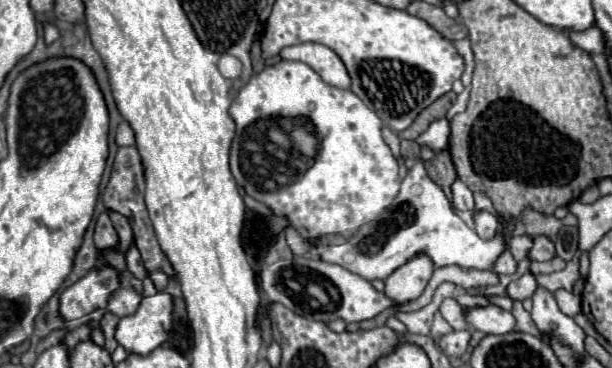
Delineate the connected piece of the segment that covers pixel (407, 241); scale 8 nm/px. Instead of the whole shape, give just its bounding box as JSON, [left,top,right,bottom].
[319,160,505,282]

